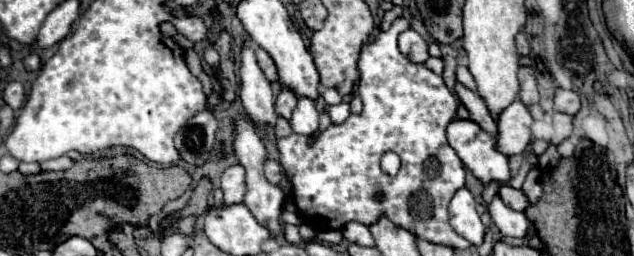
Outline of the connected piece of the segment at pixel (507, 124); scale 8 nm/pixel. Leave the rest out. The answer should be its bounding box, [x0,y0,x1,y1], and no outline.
[495,102,533,154]

